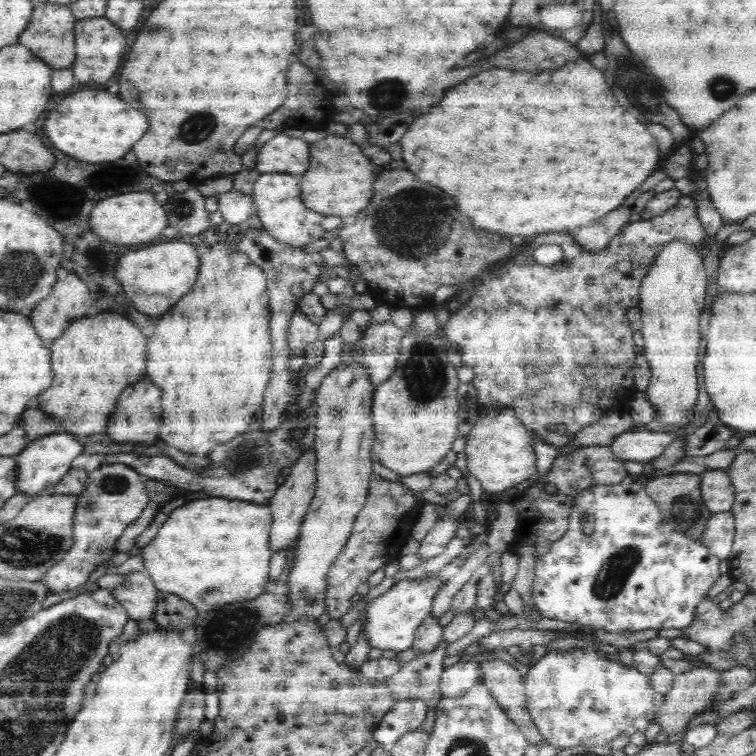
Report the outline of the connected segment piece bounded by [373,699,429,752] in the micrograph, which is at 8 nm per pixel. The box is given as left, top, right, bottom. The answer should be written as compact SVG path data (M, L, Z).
M402 699L392 707L373 736L374 743L379 743L386 752L392 750L393 744L396 744L404 733L421 729L429 710L422 699Z

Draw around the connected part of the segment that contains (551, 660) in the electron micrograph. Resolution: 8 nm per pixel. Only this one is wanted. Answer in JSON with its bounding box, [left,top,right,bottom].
[523,647,657,749]

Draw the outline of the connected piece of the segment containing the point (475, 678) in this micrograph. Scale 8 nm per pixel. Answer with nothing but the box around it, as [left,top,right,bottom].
[440,659,480,697]

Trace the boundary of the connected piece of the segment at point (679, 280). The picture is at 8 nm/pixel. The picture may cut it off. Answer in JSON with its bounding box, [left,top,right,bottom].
[640,241,707,424]

